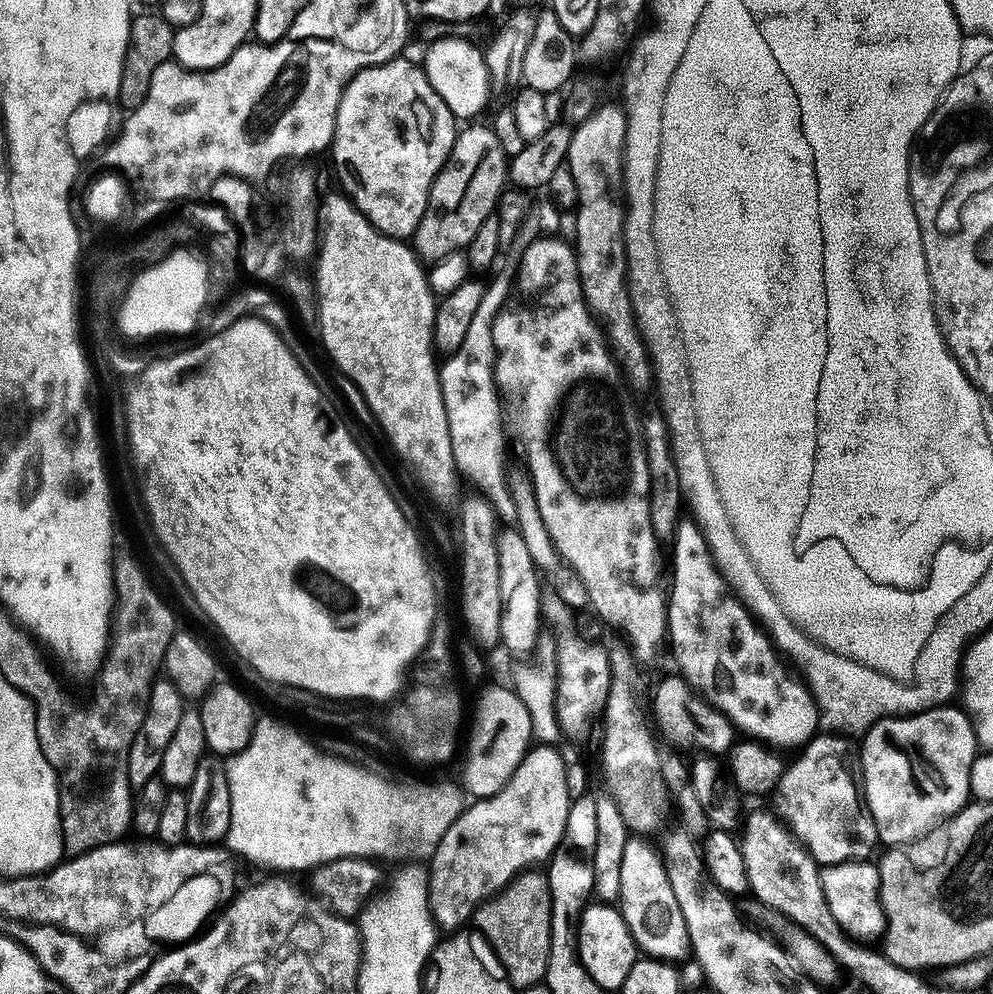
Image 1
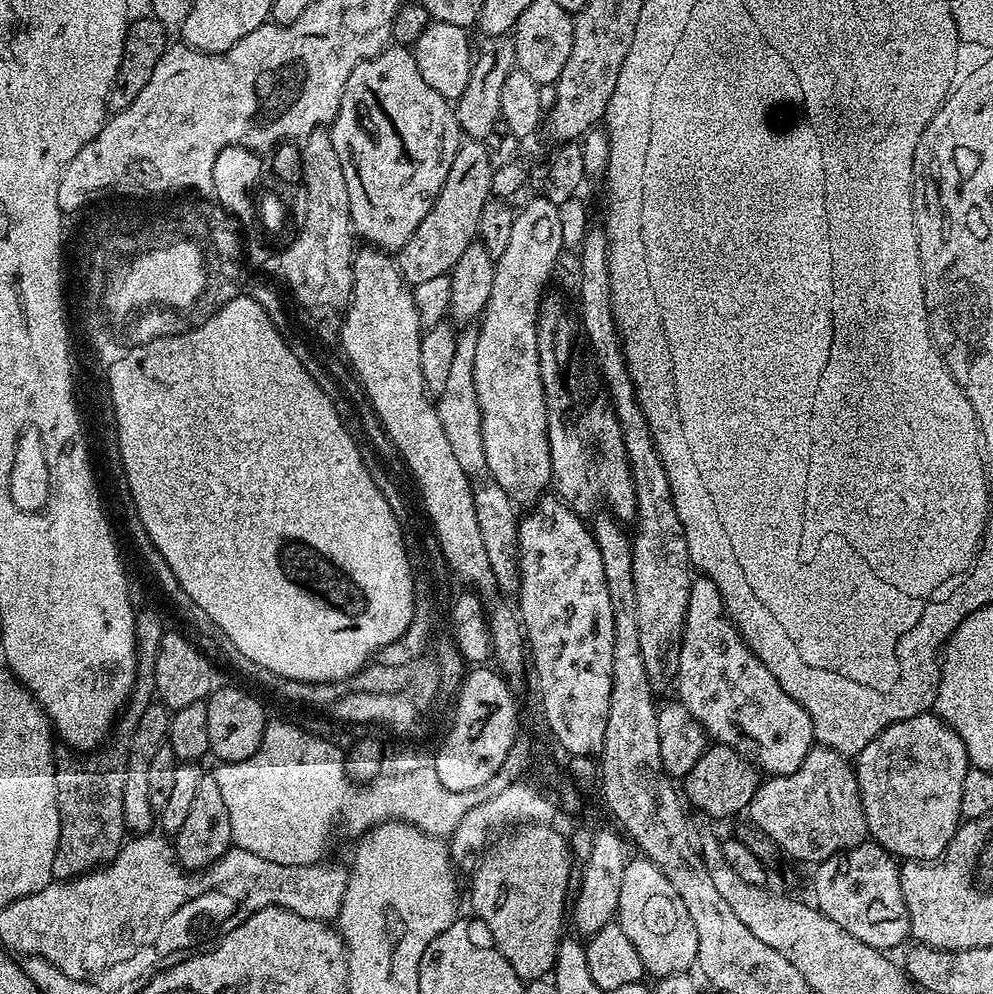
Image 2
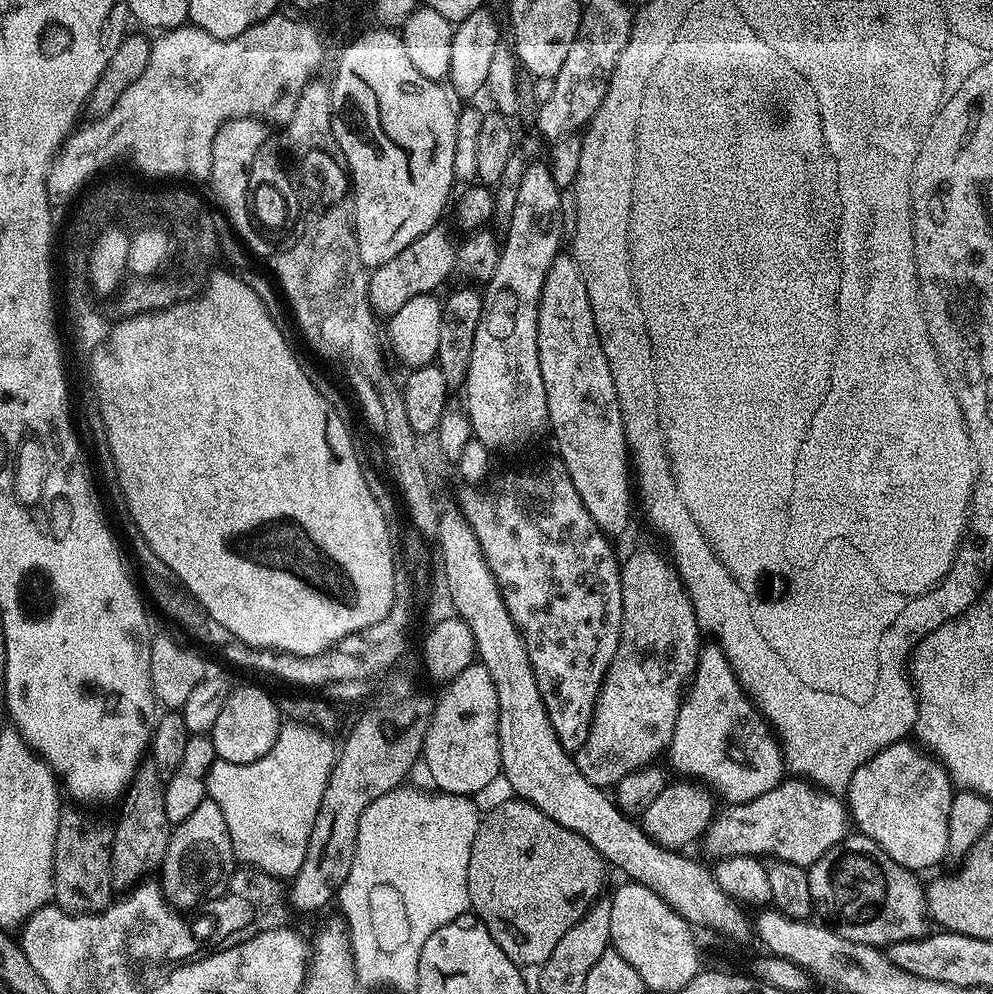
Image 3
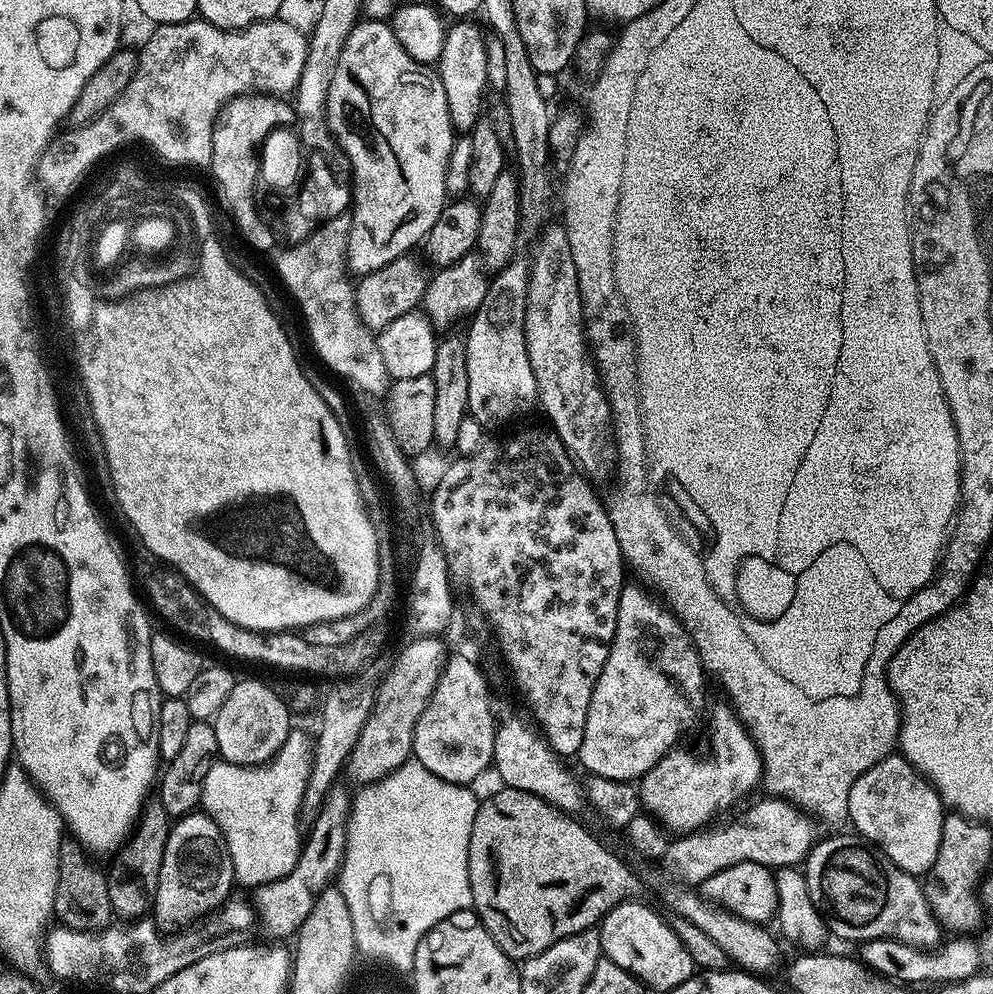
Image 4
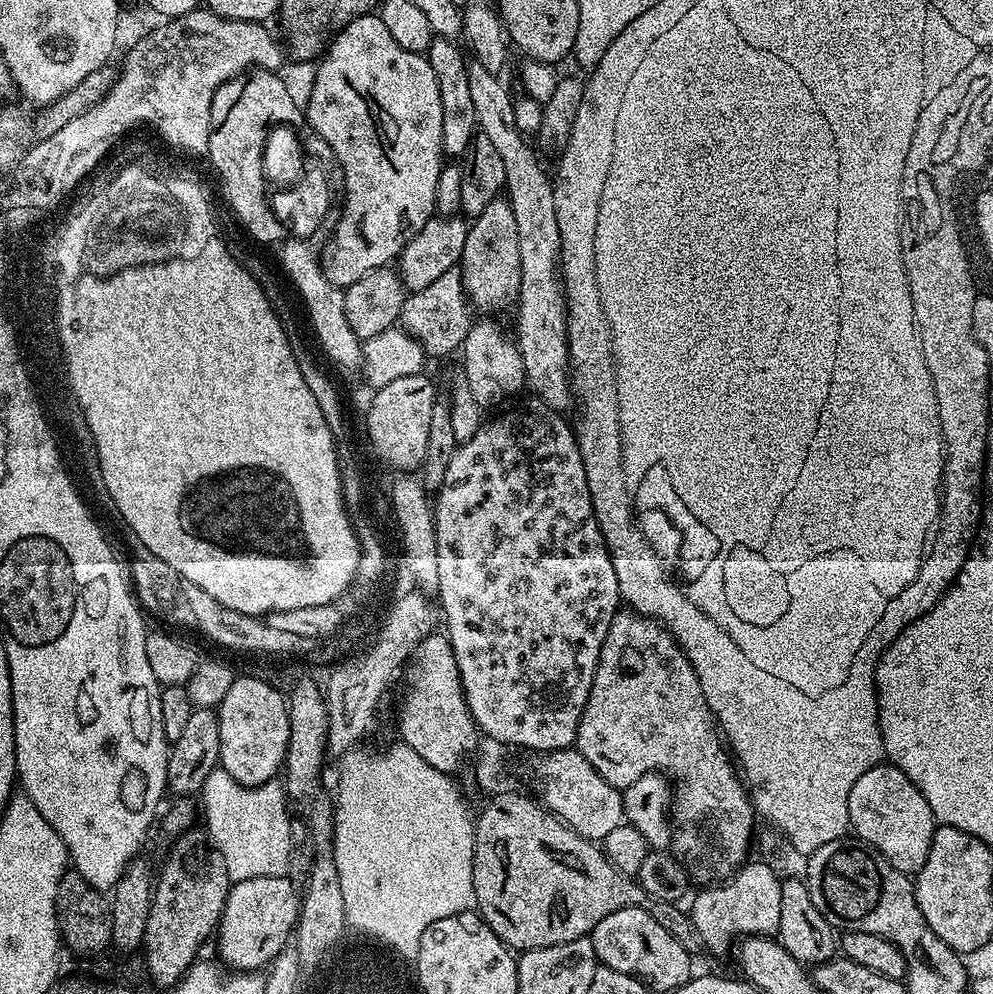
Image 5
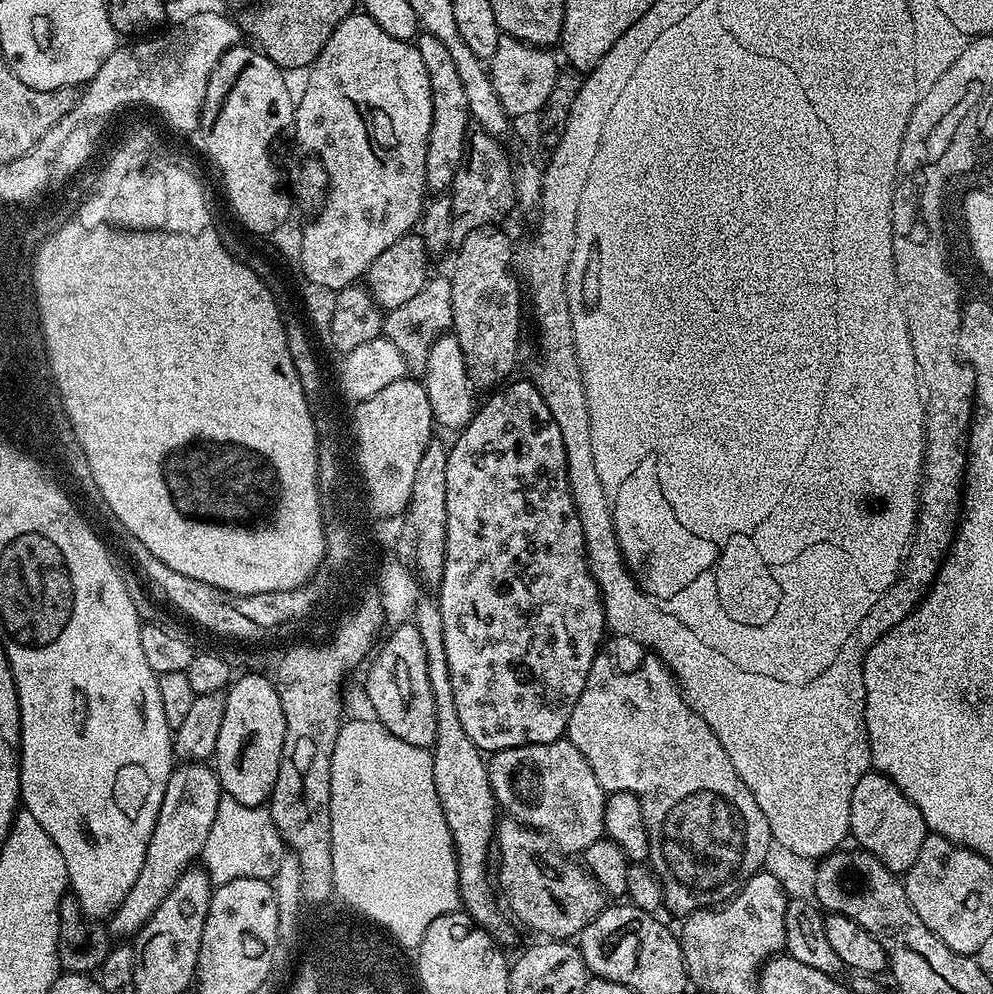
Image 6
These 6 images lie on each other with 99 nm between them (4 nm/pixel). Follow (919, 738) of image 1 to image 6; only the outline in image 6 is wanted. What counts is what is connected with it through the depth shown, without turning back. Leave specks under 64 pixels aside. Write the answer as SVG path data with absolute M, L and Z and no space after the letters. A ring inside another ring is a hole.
M870 770L854 786L854 798L850 798L850 836L854 841L857 840L859 847L865 852L869 852L874 858L878 858L889 868L890 871L897 874L903 874L908 871L910 866L914 866L914 858L918 858L918 850L922 850L922 842L928 837L929 830L918 806L906 798L898 786L890 778L886 778L882 773Z

